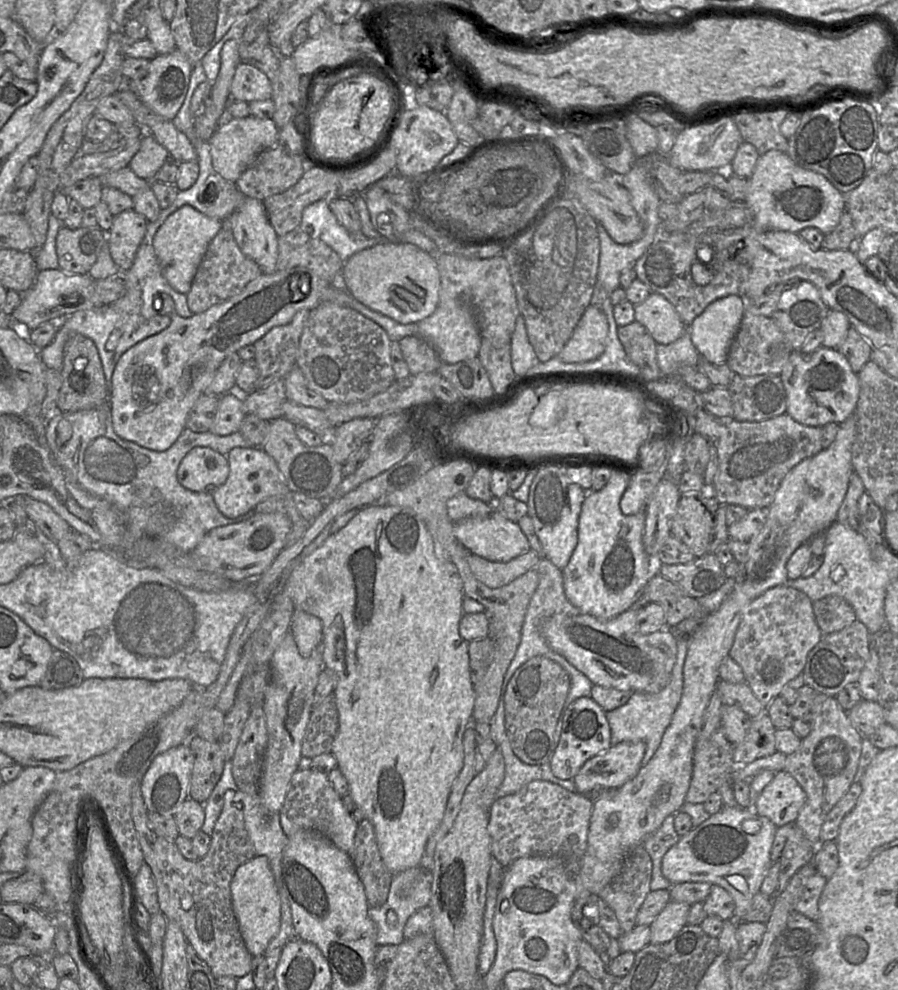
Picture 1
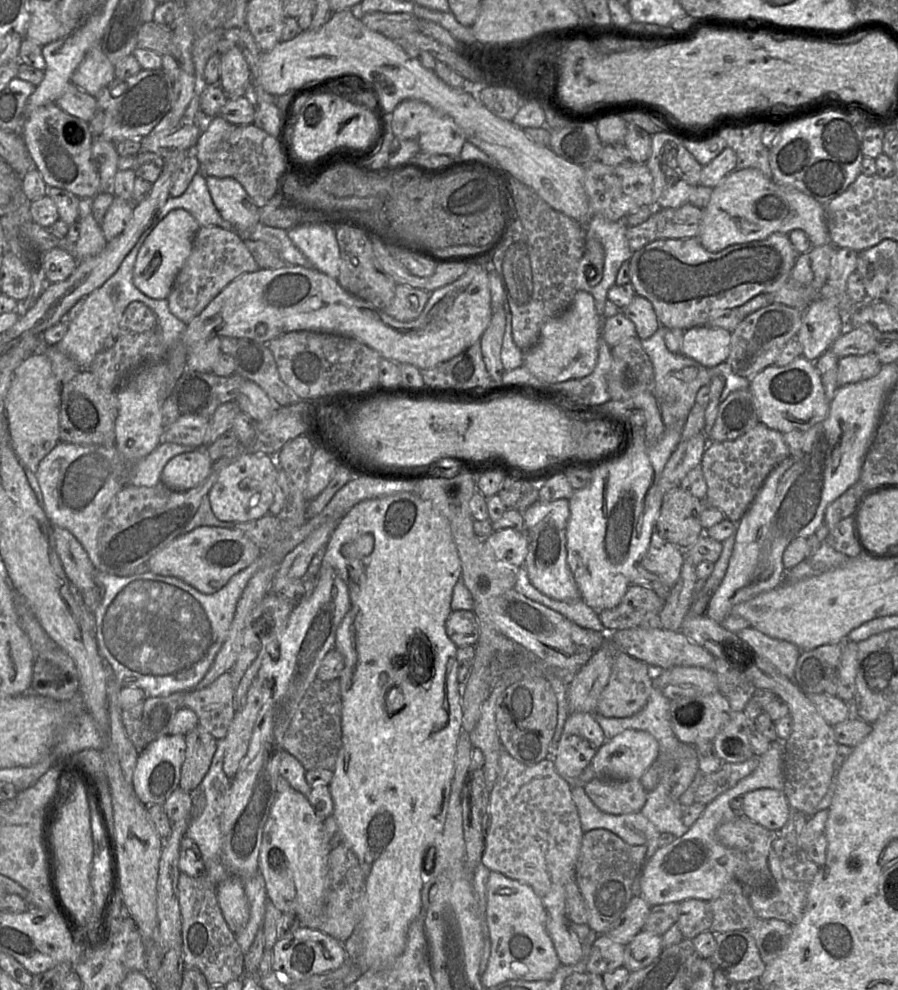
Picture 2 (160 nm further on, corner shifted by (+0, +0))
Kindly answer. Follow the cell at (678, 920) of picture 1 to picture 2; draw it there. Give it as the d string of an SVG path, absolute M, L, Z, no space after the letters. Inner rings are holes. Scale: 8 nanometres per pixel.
M641 930L626 946L624 964L630 973L650 965L661 953L662 936Z

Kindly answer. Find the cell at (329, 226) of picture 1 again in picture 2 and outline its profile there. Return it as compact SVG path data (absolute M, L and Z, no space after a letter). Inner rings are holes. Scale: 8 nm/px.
M315 222L299 224L287 232L294 245L316 270L337 280L340 271L340 249L335 228L323 222Z

